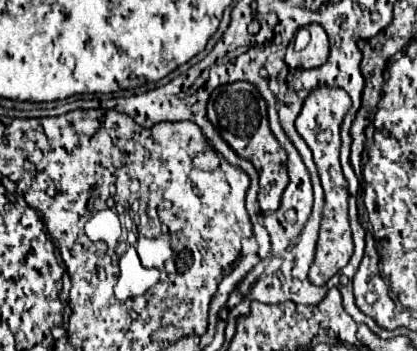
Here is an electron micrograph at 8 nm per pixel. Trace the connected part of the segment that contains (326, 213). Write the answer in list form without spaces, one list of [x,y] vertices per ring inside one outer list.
[[[319,85],[303,101],[301,113],[295,121],[297,133],[305,139],[305,143],[313,151],[313,159],[315,159],[315,165],[319,169],[319,177],[325,189],[325,209],[323,209],[323,219],[321,219],[321,229],[319,229],[319,239],[317,239],[317,253],[309,269],[309,281],[313,285],[325,285],[335,273],[339,273],[339,269],[347,265],[353,253],[353,239],[351,239],[349,217],[347,217],[349,191],[347,191],[347,181],[339,165],[339,147],[341,147],[339,127],[349,107],[351,107],[351,97],[343,89]]]

